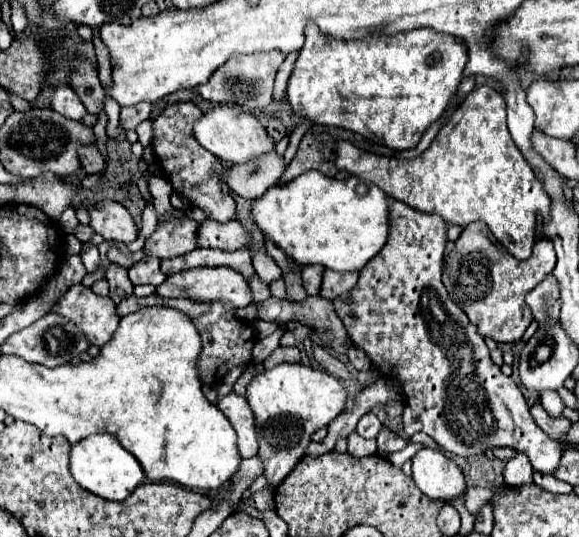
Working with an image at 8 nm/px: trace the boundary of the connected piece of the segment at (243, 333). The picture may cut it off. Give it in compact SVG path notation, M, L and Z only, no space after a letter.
M149 295L149 297L127 297L117 305L117 315L125 317L129 313L135 313L143 307L173 307L181 313L185 313L187 317L191 317L191 321L195 323L199 335L201 335L201 353L199 353L199 379L203 385L217 385L231 369L247 365L253 359L253 345L257 341L257 335L253 331L251 325L239 321L235 317L235 307L231 303L223 303L223 301L193 301L193 299L167 299L161 295Z

